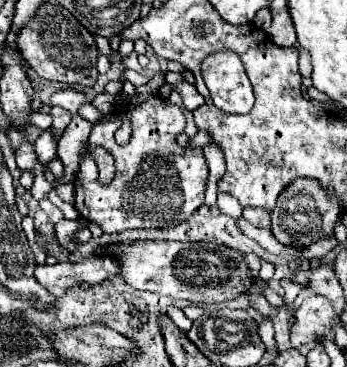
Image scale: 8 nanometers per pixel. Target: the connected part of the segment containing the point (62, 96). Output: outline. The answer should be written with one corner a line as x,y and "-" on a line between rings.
70,88
57,90
52,94
50,101
53,106
61,106
73,116
78,113
80,106
88,102
84,93

